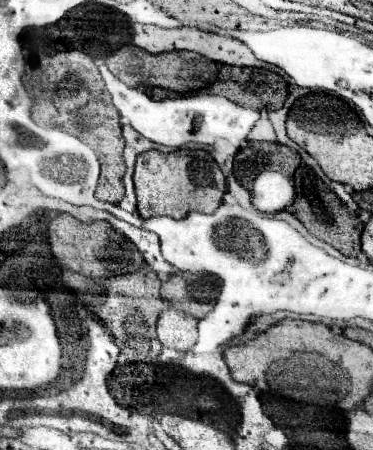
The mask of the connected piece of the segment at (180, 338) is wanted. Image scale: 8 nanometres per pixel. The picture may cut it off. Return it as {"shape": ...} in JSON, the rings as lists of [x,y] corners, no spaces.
{"shape":[[[169,308],[159,316],[157,334],[163,346],[187,352],[197,342],[197,320],[179,308]]]}

